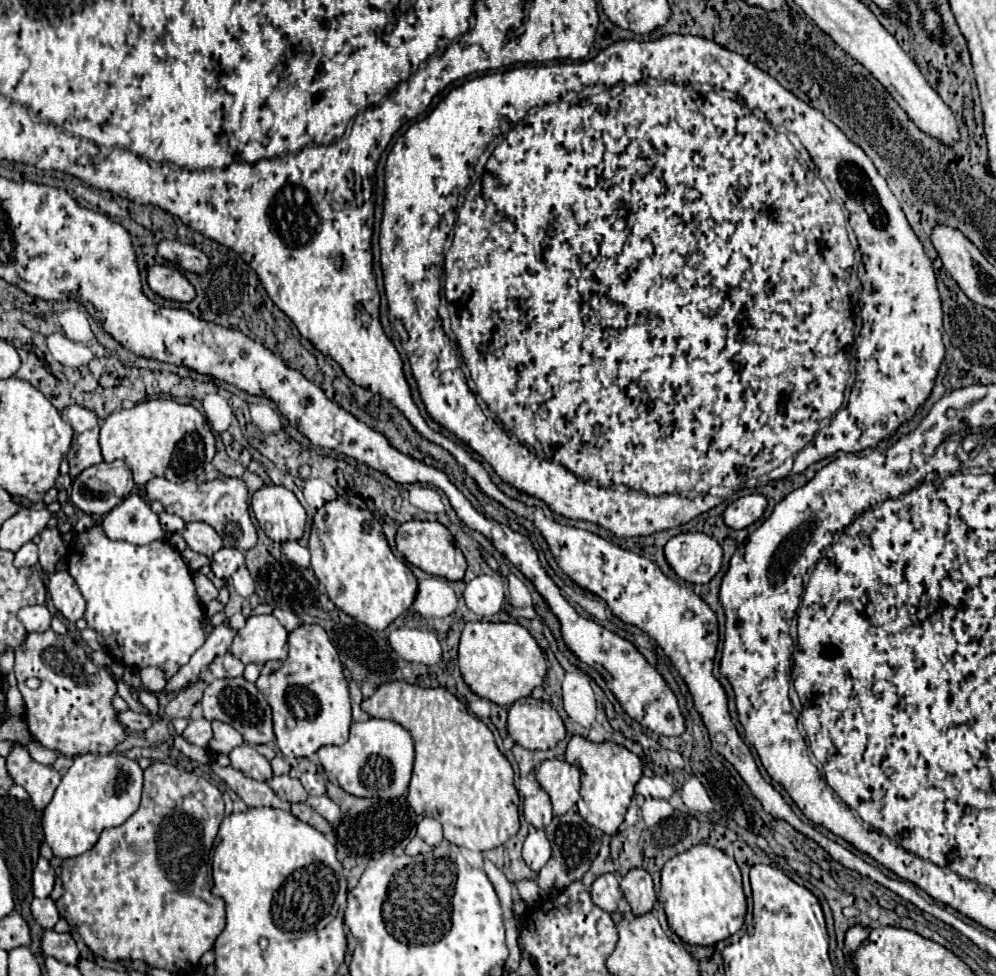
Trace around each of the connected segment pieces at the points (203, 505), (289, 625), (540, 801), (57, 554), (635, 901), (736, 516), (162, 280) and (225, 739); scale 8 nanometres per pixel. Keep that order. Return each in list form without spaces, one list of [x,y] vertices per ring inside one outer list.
[[[154,478],[146,484],[146,496],[150,500],[162,502],[168,514],[176,514],[184,522],[200,520],[210,524],[224,540],[224,546],[228,548],[238,548],[242,552],[248,552],[250,548],[256,546],[256,526],[248,516],[248,490],[240,478],[222,478],[202,484],[190,480],[182,484],[174,484],[164,478]]]
[[[276,608],[276,610],[274,610],[274,616],[280,620],[280,624],[282,624],[288,632],[292,632],[294,628],[298,628],[298,624],[302,624],[302,620],[300,620],[294,612],[290,612],[290,610]]]
[[[540,790],[536,796],[530,796],[524,800],[524,818],[532,828],[546,828],[552,820],[552,804],[550,796]]]
[[[56,526],[54,528],[44,528],[40,532],[38,552],[40,552],[40,564],[42,564],[44,572],[52,574],[56,562],[66,554],[66,546],[64,546],[62,534],[58,532]]]
[[[644,868],[628,870],[628,874],[622,876],[620,880],[620,888],[634,914],[644,914],[652,910],[652,904],[656,902],[656,892],[648,870]]]
[[[762,494],[742,496],[742,498],[734,500],[724,510],[724,522],[734,530],[742,530],[742,528],[746,528],[746,526],[750,526],[762,518],[766,504],[768,504],[768,500]]]
[[[152,266],[148,270],[148,286],[160,294],[162,298],[176,300],[176,302],[190,302],[196,298],[194,286],[186,280],[186,276],[168,266]]]
[[[212,720],[212,730],[214,730],[214,736],[208,744],[210,752],[214,754],[228,754],[232,748],[244,744],[242,736],[230,726],[230,724],[224,724],[224,722],[218,722],[218,720]]]

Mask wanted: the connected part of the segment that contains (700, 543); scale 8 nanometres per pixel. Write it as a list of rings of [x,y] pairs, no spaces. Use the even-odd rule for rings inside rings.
[[[688,532],[670,538],[664,554],[672,570],[692,584],[708,584],[722,568],[722,548],[704,532]]]

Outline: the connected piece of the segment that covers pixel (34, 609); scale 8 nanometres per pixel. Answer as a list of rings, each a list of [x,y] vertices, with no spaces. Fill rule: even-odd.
[[[26,606],[18,612],[26,632],[44,632],[50,628],[50,612],[46,606]]]

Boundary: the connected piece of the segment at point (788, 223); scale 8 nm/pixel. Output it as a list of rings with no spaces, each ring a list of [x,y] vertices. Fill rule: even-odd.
[[[672,34],[672,36],[664,36],[664,38],[660,38],[660,40],[654,40],[654,42],[638,42],[638,40],[620,40],[620,42],[614,42],[614,44],[612,44],[612,46],[608,46],[608,48],[606,48],[606,50],[602,50],[602,52],[600,52],[600,54],[598,54],[598,56],[596,56],[596,58],[592,58],[592,60],[588,60],[588,62],[576,62],[576,64],[552,64],[552,66],[520,66],[520,68],[512,68],[512,70],[504,70],[504,72],[494,72],[494,74],[486,74],[486,76],[478,76],[478,78],[472,78],[472,80],[468,80],[468,82],[466,82],[466,84],[462,84],[462,86],[458,86],[458,88],[454,88],[454,90],[452,90],[452,92],[450,92],[450,94],[448,94],[448,96],[446,96],[446,98],[444,98],[444,100],[442,100],[442,102],[440,102],[440,104],[438,104],[438,106],[436,106],[436,108],[434,108],[434,110],[432,110],[432,112],[430,112],[430,114],[428,114],[428,116],[426,116],[426,118],[424,118],[424,120],[420,120],[420,122],[416,122],[416,124],[414,124],[414,126],[410,126],[410,130],[408,130],[408,132],[406,132],[406,134],[402,134],[402,136],[400,136],[400,138],[398,138],[398,140],[396,140],[396,144],[394,144],[394,146],[392,146],[392,150],[390,150],[390,154],[388,154],[388,162],[386,162],[386,198],[384,198],[384,216],[382,216],[382,226],[380,226],[380,252],[382,252],[382,270],[384,270],[384,290],[386,290],[386,298],[388,298],[388,308],[390,308],[390,316],[392,316],[392,318],[400,318],[400,320],[402,320],[402,322],[404,322],[404,326],[406,326],[406,330],[408,330],[408,334],[410,334],[410,340],[408,340],[408,344],[406,344],[406,352],[408,352],[408,358],[410,358],[410,366],[412,366],[412,374],[414,374],[414,378],[416,378],[416,382],[418,382],[418,388],[420,388],[420,396],[422,396],[422,402],[424,402],[424,406],[426,406],[426,410],[428,410],[428,414],[430,414],[430,416],[432,416],[432,420],[434,420],[434,422],[438,422],[438,424],[440,424],[440,426],[442,426],[442,428],[446,428],[446,430],[450,430],[450,432],[452,432],[452,434],[454,434],[454,436],[458,436],[458,438],[460,438],[460,440],[462,440],[462,442],[464,442],[464,444],[468,444],[468,446],[470,446],[470,448],[472,448],[472,450],[476,450],[476,452],[478,452],[478,454],[480,454],[480,456],[482,456],[482,458],[484,458],[484,460],[486,460],[486,462],[488,462],[488,464],[490,464],[490,466],[492,466],[492,468],[494,468],[494,472],[496,472],[496,474],[498,474],[498,476],[500,476],[500,478],[502,478],[502,480],[504,480],[504,482],[506,482],[506,484],[510,484],[510,486],[514,486],[514,488],[518,488],[518,490],[520,490],[520,492],[526,492],[526,494],[530,494],[530,496],[536,496],[536,498],[540,498],[540,500],[544,500],[544,502],[546,502],[546,504],[548,504],[548,506],[550,506],[550,510],[552,510],[552,512],[558,512],[558,514],[562,514],[562,516],[566,516],[566,518],[572,518],[572,520],[586,520],[586,522],[594,522],[594,524],[600,524],[600,526],[602,526],[602,528],[606,528],[606,530],[610,530],[610,532],[614,532],[614,534],[616,534],[616,536],[618,536],[618,538],[630,538],[630,536],[650,536],[650,534],[654,534],[654,532],[660,532],[660,530],[668,530],[668,528],[676,528],[676,526],[680,526],[680,524],[688,524],[688,522],[690,522],[690,520],[692,520],[692,518],[696,518],[696,516],[700,516],[700,514],[702,514],[702,512],[708,512],[708,510],[710,510],[710,508],[714,508],[714,506],[718,506],[718,504],[720,504],[720,502],[722,502],[722,498],[714,498],[714,496],[706,496],[706,494],[708,494],[708,490],[710,490],[710,488],[712,488],[712,486],[726,486],[726,488],[734,488],[734,486],[738,486],[738,484],[740,484],[740,482],[744,482],[744,480],[746,480],[746,478],[756,478],[756,476],[762,476],[762,474],[768,474],[768,472],[770,472],[770,470],[774,470],[774,468],[778,468],[778,466],[780,466],[780,464],[784,464],[784,460],[786,460],[786,458],[788,458],[788,456],[796,456],[796,454],[798,454],[798,456],[796,456],[796,458],[794,458],[794,468],[792,468],[792,474],[798,474],[798,472],[804,472],[804,470],[806,470],[806,468],[808,468],[808,466],[810,466],[810,464],[814,464],[814,462],[820,462],[820,460],[822,460],[822,458],[828,458],[828,456],[832,456],[832,454],[836,454],[836,452],[838,452],[838,450],[842,450],[842,452],[860,452],[860,450],[866,450],[866,448],[876,448],[876,444],[878,444],[878,442],[880,442],[880,440],[884,440],[884,438],[888,438],[888,436],[890,436],[890,434],[892,434],[892,432],[894,432],[894,430],[896,430],[896,428],[898,428],[898,426],[900,426],[900,424],[902,424],[902,422],[906,422],[906,420],[910,420],[910,418],[912,418],[912,416],[914,416],[914,412],[916,412],[916,410],[918,410],[918,408],[920,408],[920,406],[922,406],[922,404],[924,404],[924,400],[926,400],[926,398],[928,398],[928,394],[930,394],[930,390],[932,390],[932,386],[934,386],[934,378],[936,378],[936,372],[938,372],[938,366],[940,366],[940,362],[942,362],[942,358],[944,358],[944,344],[942,344],[942,306],[940,306],[940,296],[938,296],[938,290],[936,290],[936,276],[934,276],[934,268],[932,268],[932,264],[930,264],[930,260],[928,260],[928,258],[926,258],[926,254],[924,254],[924,248],[922,248],[922,244],[920,244],[920,240],[918,240],[918,238],[916,238],[916,234],[914,234],[914,232],[912,232],[912,228],[910,228],[910,224],[908,224],[908,220],[906,220],[906,216],[904,216],[904,212],[902,212],[902,208],[900,208],[900,204],[898,204],[898,200],[896,200],[896,198],[894,198],[894,194],[892,194],[892,192],[890,192],[890,188],[888,188],[888,186],[886,186],[886,180],[884,180],[884,178],[882,178],[882,176],[880,176],[880,174],[878,174],[878,170],[876,170],[876,168],[874,168],[874,164],[872,164],[872,162],[870,162],[870,158],[868,158],[868,156],[866,156],[866,154],[864,154],[864,152],[862,152],[862,150],[860,150],[860,148],[858,148],[858,146],[856,146],[856,144],[852,144],[852,142],[850,142],[850,140],[848,140],[848,138],[846,138],[846,136],[844,136],[844,134],[842,134],[842,130],[840,130],[840,128],[838,128],[838,126],[834,126],[834,124],[832,124],[832,122],[830,122],[830,120],[826,120],[826,118],[824,118],[824,114],[822,114],[822,112],[818,112],[818,110],[814,110],[814,108],[810,108],[810,106],[808,106],[808,104],[806,104],[806,102],[802,102],[802,100],[798,100],[798,98],[796,98],[796,96],[794,96],[794,94],[792,94],[792,92],[788,92],[788,90],[786,90],[786,88],[782,88],[782,86],[780,86],[780,84],[778,84],[778,82],[776,82],[776,80],[774,80],[774,78],[772,78],[772,76],[770,76],[770,74],[766,74],[766,72],[762,72],[762,70],[760,70],[760,68],[756,68],[756,66],[754,66],[754,64],[750,64],[750,62],[748,62],[748,60],[744,60],[744,58],[742,58],[742,56],[740,56],[740,54],[736,54],[736,52],[730,52],[730,50],[726,50],[726,48],[722,48],[722,46],[718,46],[718,44],[714,44],[714,42],[710,42],[710,40],[706,40],[706,38],[698,38],[698,36],[676,36],[676,34]],[[754,108],[758,108],[758,110],[762,110],[762,112],[764,112],[764,114],[766,114],[766,116],[764,116],[764,118],[758,118],[758,116],[754,116],[754,112],[752,112],[752,110],[754,110]],[[766,118],[768,118],[768,120],[784,120],[784,122],[782,122],[782,126],[784,126],[784,128],[786,128],[786,132],[794,132],[794,134],[796,134],[796,136],[798,136],[798,138],[800,138],[800,142],[802,142],[802,144],[804,144],[804,148],[806,148],[806,150],[808,150],[808,154],[810,154],[810,156],[812,156],[812,160],[814,160],[814,164],[816,164],[816,166],[818,166],[818,172],[820,172],[820,176],[822,176],[822,178],[824,178],[824,180],[826,180],[826,184],[828,184],[828,186],[830,186],[830,190],[832,190],[832,192],[834,192],[834,194],[836,194],[836,196],[838,196],[838,198],[840,198],[840,200],[842,200],[842,204],[844,204],[844,208],[846,208],[846,210],[848,210],[848,212],[850,212],[850,226],[852,226],[852,230],[854,230],[854,234],[856,234],[856,238],[858,238],[858,244],[860,244],[860,252],[862,252],[862,264],[864,264],[864,276],[862,276],[862,277],[861,277],[861,281],[862,281],[862,287],[861,287],[861,288],[860,288],[860,298],[859,298],[859,303],[860,303],[860,306],[861,306],[861,310],[860,310],[860,316],[861,316],[861,318],[862,318],[862,330],[860,330],[860,334],[858,334],[858,356],[856,356],[856,364],[858,364],[858,368],[856,368],[856,382],[854,382],[854,386],[852,386],[852,390],[850,390],[850,398],[848,398],[848,402],[846,402],[846,408],[840,408],[840,406],[842,406],[842,400],[844,400],[844,398],[842,398],[842,392],[844,392],[844,388],[846,388],[846,382],[848,382],[848,378],[850,378],[850,358],[852,358],[852,346],[854,346],[854,328],[856,328],[856,322],[854,322],[854,316],[852,316],[852,302],[850,302],[850,298],[852,298],[852,294],[854,294],[854,288],[852,288],[852,266],[854,266],[854,248],[852,248],[852,246],[850,246],[850,242],[848,242],[848,232],[846,232],[846,218],[844,218],[844,214],[842,214],[842,208],[840,208],[840,206],[838,206],[838,204],[836,204],[836,202],[834,202],[834,200],[832,200],[832,198],[830,198],[830,194],[828,194],[828,190],[826,190],[826,186],[824,186],[824,182],[822,182],[822,180],[820,180],[820,178],[818,178],[818,176],[816,176],[816,174],[814,174],[814,172],[812,172],[812,170],[810,170],[810,168],[808,168],[808,164],[806,164],[806,162],[804,162],[804,160],[802,160],[802,156],[800,156],[800,152],[798,152],[798,150],[796,150],[796,148],[794,148],[794,146],[792,146],[792,144],[790,144],[790,140],[788,140],[788,136],[786,136],[786,134],[782,134],[782,132],[778,132],[778,130],[780,130],[780,128],[774,128],[774,126],[772,126],[772,124],[770,124],[770,122],[768,122],[768,120],[766,120]],[[506,132],[508,132],[508,136],[506,136],[506,138],[504,138],[504,140],[502,140],[502,144],[500,144],[500,146],[496,146],[496,150],[494,150],[494,154],[492,154],[492,156],[490,156],[490,160],[488,160],[488,162],[486,162],[486,168],[484,168],[484,174],[482,174],[482,176],[480,176],[480,178],[478,178],[478,180],[476,180],[476,182],[474,182],[474,186],[472,186],[472,190],[470,190],[470,192],[468,192],[468,194],[466,194],[466,202],[464,202],[464,206],[462,206],[462,210],[460,210],[460,214],[458,214],[458,220],[456,220],[456,228],[454,228],[454,240],[452,240],[452,248],[450,248],[450,252],[448,252],[448,254],[446,254],[446,294],[448,294],[448,298],[446,298],[446,300],[448,300],[448,308],[450,308],[450,314],[452,314],[452,330],[454,330],[454,336],[456,336],[456,340],[458,340],[458,344],[460,344],[460,348],[462,348],[462,354],[464,354],[464,362],[466,362],[466,366],[468,366],[468,370],[470,370],[470,376],[472,376],[472,380],[474,380],[474,382],[476,382],[476,388],[478,388],[478,396],[480,396],[480,398],[482,398],[482,400],[484,400],[484,402],[486,402],[486,406],[488,406],[488,408],[490,408],[490,410],[492,410],[492,412],[494,412],[494,414],[496,414],[496,416],[498,416],[498,420],[494,420],[494,416],[486,416],[486,406],[484,406],[484,404],[482,404],[482,402],[478,402],[478,400],[476,400],[476,394],[474,394],[474,392],[472,392],[472,390],[470,390],[470,388],[468,388],[468,384],[466,384],[466,378],[464,378],[464,372],[462,372],[462,358],[460,358],[460,354],[458,354],[458,350],[456,350],[456,344],[454,344],[454,342],[452,342],[452,340],[450,340],[450,338],[448,338],[448,334],[446,334],[446,332],[444,332],[444,328],[442,328],[442,322],[440,322],[440,316],[438,316],[438,306],[440,306],[440,272],[442,272],[442,256],[444,256],[444,244],[446,244],[446,238],[448,238],[448,234],[450,234],[450,230],[452,230],[452,226],[454,226],[454,216],[456,216],[456,204],[458,204],[458,196],[460,196],[460,192],[462,192],[462,190],[464,190],[464,188],[466,188],[466,184],[468,184],[468,182],[470,182],[470,176],[472,176],[472,174],[474,174],[474,164],[476,164],[476,162],[478,162],[478,158],[480,158],[480,156],[482,156],[482,153],[483,153],[483,152],[484,152],[484,150],[486,150],[486,148],[487,148],[487,146],[488,146],[488,145],[489,145],[489,144],[490,144],[490,142],[492,142],[492,138],[498,138],[498,136],[502,136],[502,134],[506,134]],[[434,216],[436,216],[436,218],[438,218],[438,216],[440,216],[440,220],[438,220],[438,222],[440,222],[440,232],[442,232],[442,246],[438,246],[438,242],[436,242],[436,244],[432,244],[432,246],[430,246],[430,244],[428,244],[428,242],[430,242],[430,240],[428,240],[428,238],[426,238],[426,236],[416,236],[416,230],[430,230],[430,220],[432,220],[432,218],[434,218]],[[404,230],[410,230],[410,236],[404,236]],[[418,240],[424,240],[424,242],[426,242],[426,246],[418,246],[418,250],[416,250],[416,248],[414,248],[414,246],[416,246],[416,244],[418,244]],[[830,416],[834,416],[834,418],[832,418],[832,422],[830,422],[830,424],[828,424],[828,426],[826,426],[826,428],[822,428],[822,432],[818,432],[818,428],[820,428],[820,422],[822,422],[822,420],[824,420],[824,418],[830,418]],[[672,492],[678,492],[678,494],[684,494],[684,496],[692,496],[692,494],[686,494],[686,492],[700,492],[700,494],[698,494],[698,496],[694,496],[694,498],[684,498],[684,496],[678,496],[678,494],[672,494]]]

